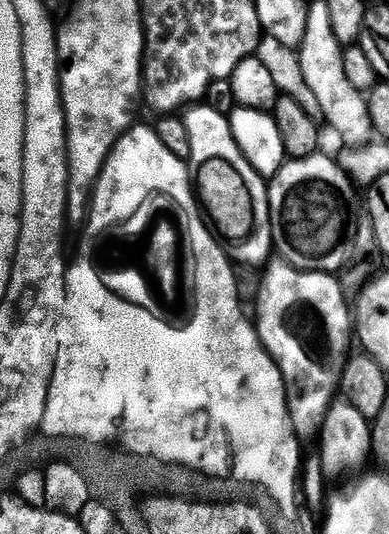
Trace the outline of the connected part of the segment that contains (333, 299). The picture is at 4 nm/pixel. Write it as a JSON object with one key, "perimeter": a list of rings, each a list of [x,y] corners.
{"perimeter":[[[278,263],[279,265],[271,265],[267,269],[267,278],[263,281],[263,289],[267,292],[267,313],[271,317],[275,317],[271,321],[271,341],[269,341],[269,351],[279,351],[279,358],[275,360],[275,365],[279,369],[280,376],[283,377],[283,383],[286,385],[287,410],[290,413],[290,419],[294,428],[311,429],[320,424],[330,409],[332,402],[336,400],[337,392],[340,391],[343,384],[344,366],[349,360],[349,352],[347,353],[347,329],[349,333],[349,305],[347,307],[345,294],[340,282],[336,280],[330,273],[308,273],[304,270],[297,269],[293,265],[286,263]]]}

